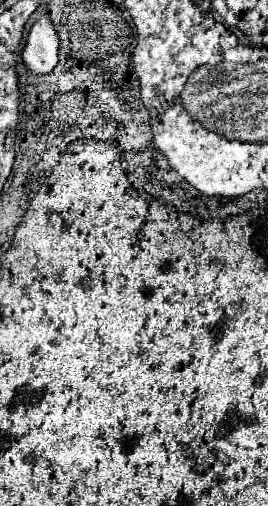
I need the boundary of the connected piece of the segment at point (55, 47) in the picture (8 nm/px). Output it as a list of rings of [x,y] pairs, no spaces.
[[[41,17],[35,21],[27,35],[27,45],[21,53],[23,63],[33,73],[51,73],[57,65],[59,57],[59,35],[49,17]]]

